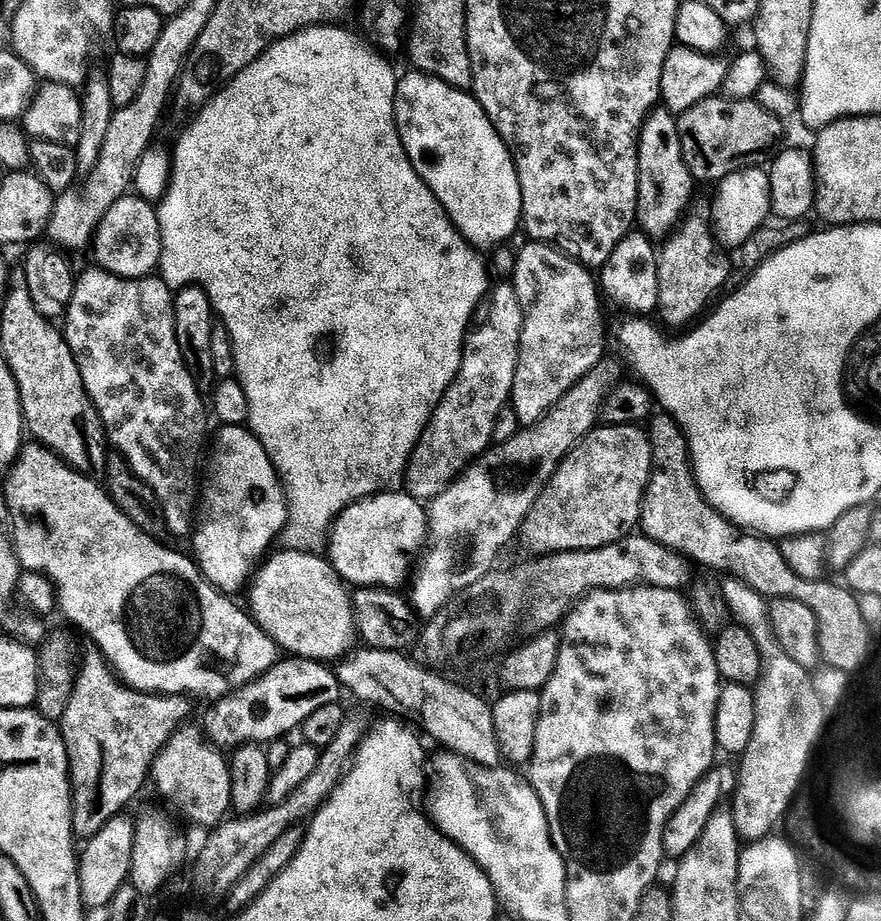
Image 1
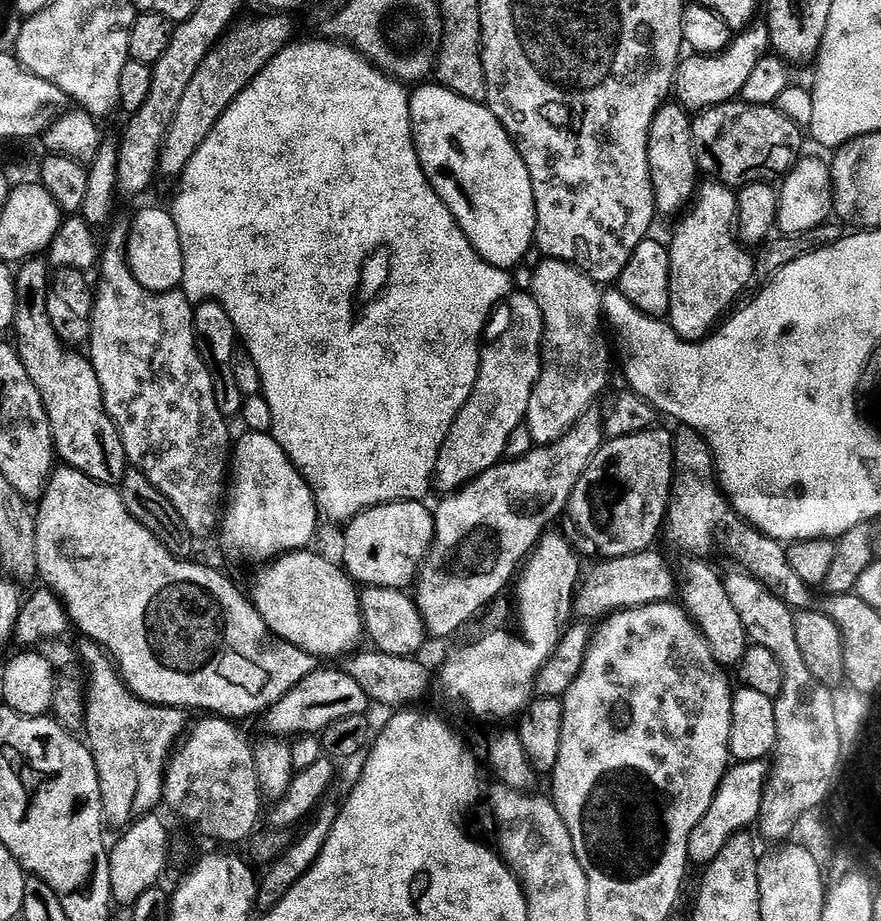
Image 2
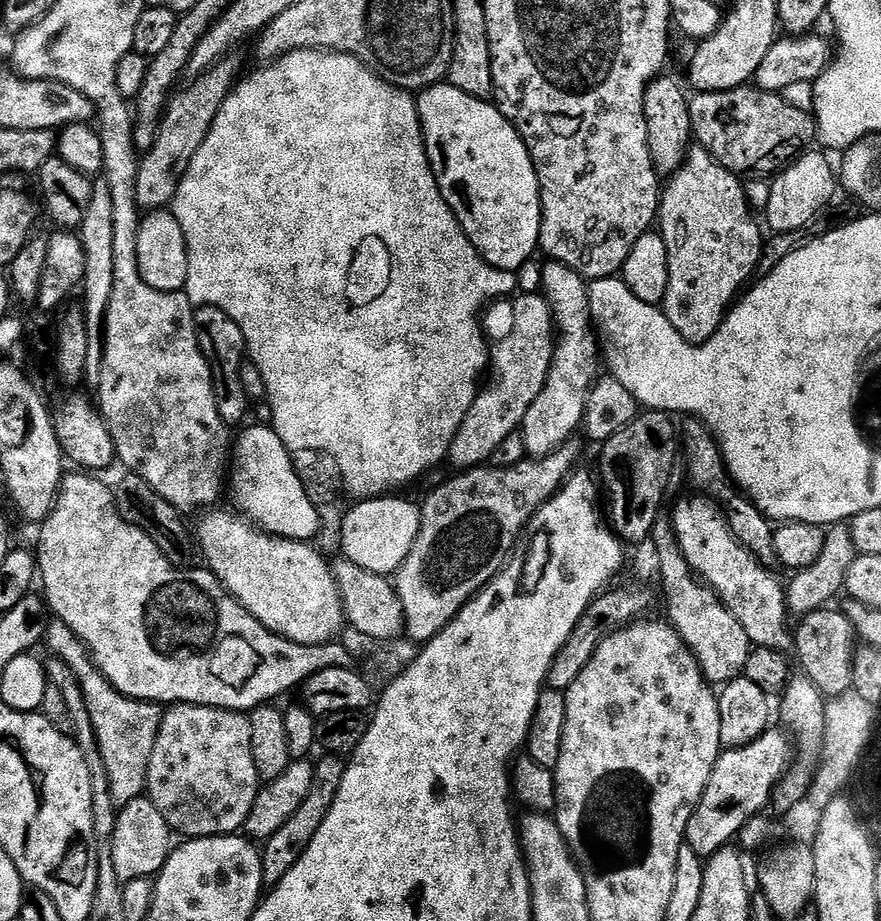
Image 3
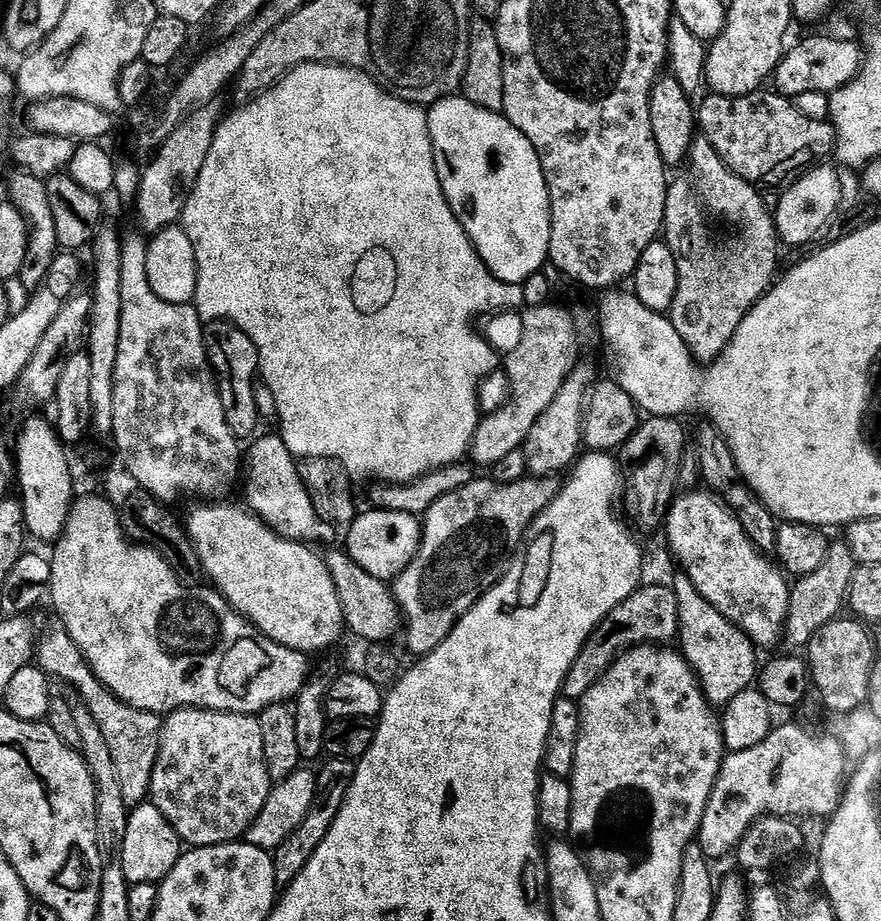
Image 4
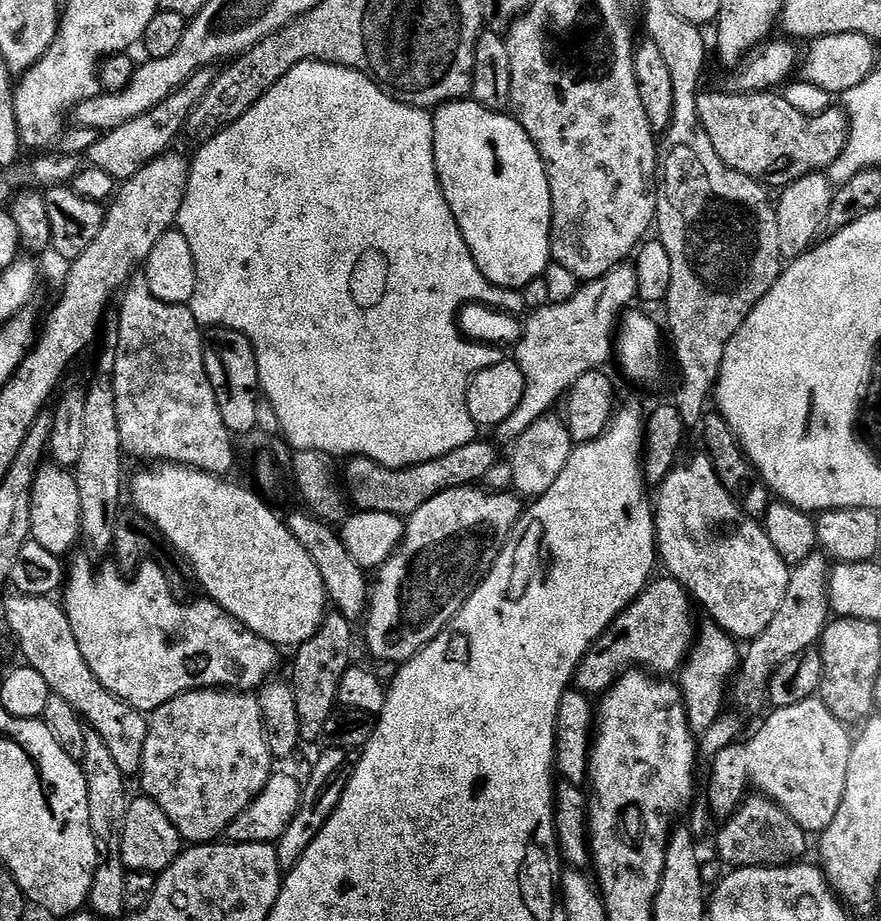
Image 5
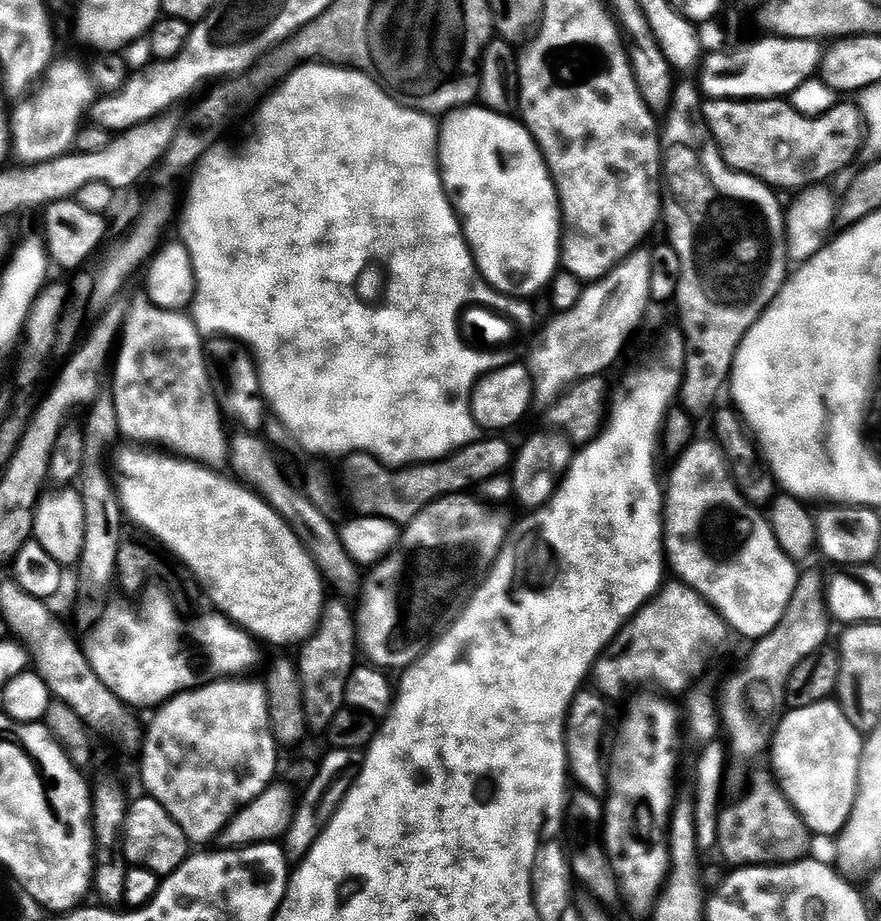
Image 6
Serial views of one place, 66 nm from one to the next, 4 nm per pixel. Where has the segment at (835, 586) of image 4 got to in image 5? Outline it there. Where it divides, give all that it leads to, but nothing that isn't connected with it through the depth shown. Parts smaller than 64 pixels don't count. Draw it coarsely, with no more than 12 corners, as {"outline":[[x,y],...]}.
{"outline":[[830,563],[791,569],[786,598],[746,648],[744,688],[768,688],[830,623]]}

